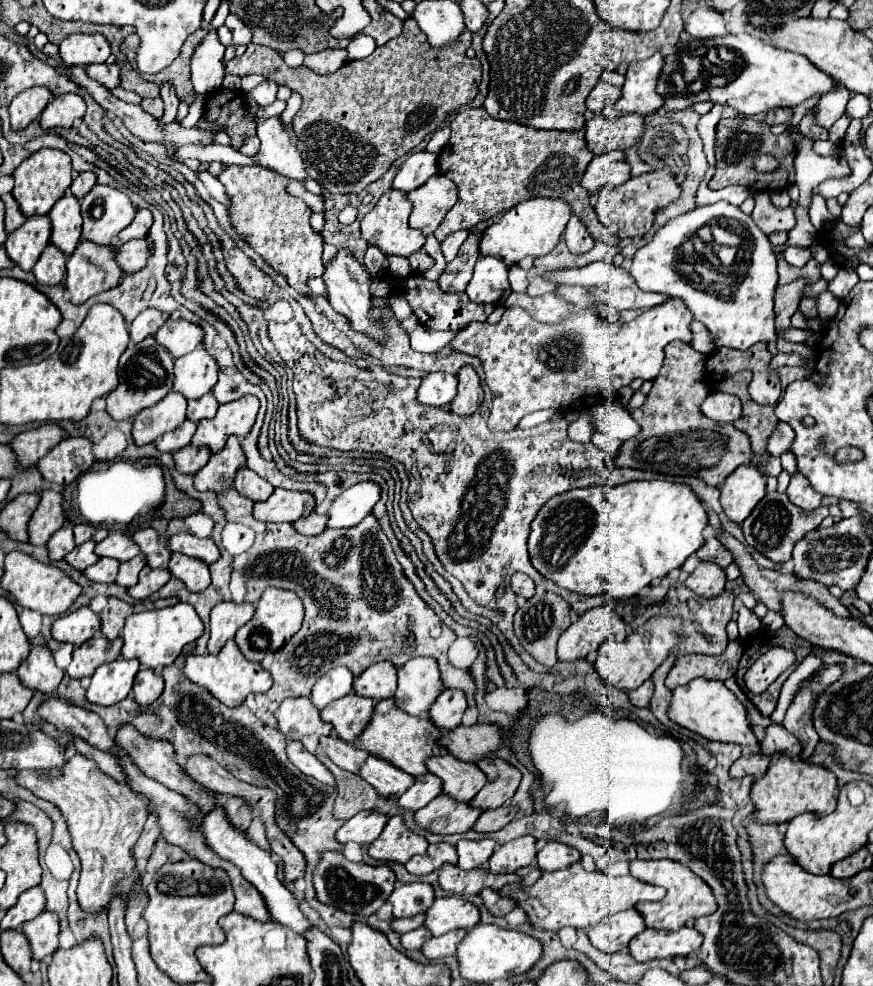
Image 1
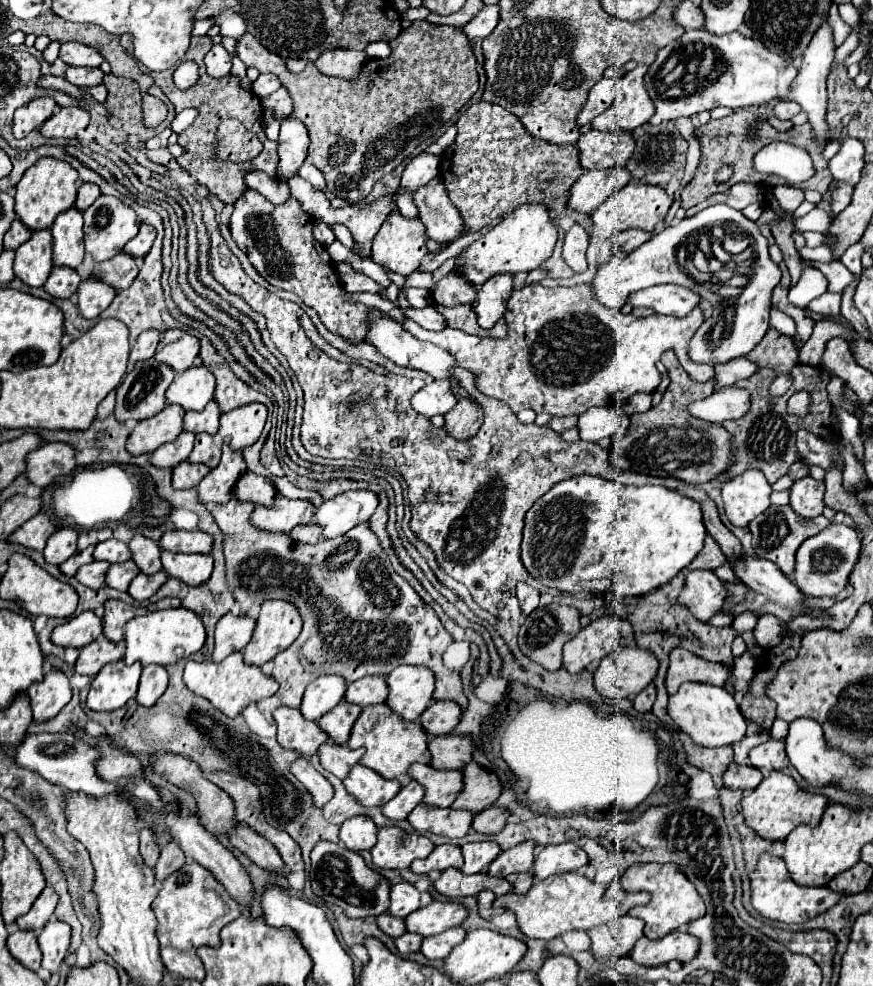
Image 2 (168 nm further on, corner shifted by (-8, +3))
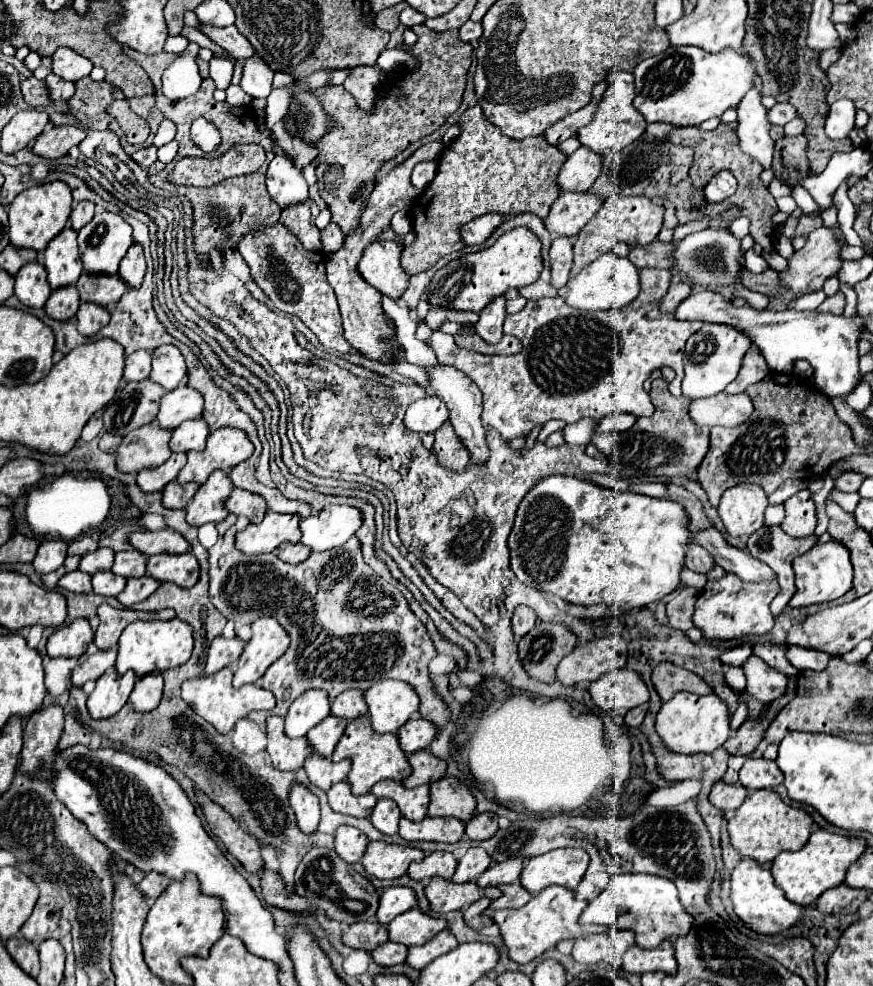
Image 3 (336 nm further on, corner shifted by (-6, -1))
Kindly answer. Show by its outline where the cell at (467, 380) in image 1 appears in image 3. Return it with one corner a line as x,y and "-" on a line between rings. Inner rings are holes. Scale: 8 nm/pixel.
449,420
445,422
445,426
441,426
435,432
433,450
435,450
441,466
447,466
447,468
461,472
469,464
469,450
463,446
461,438
455,434

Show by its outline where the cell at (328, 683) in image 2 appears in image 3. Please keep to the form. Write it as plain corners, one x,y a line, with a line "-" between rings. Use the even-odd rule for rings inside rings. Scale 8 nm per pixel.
321,688
307,690
289,708
285,716
285,734
289,738
305,736
313,726
331,714
329,694

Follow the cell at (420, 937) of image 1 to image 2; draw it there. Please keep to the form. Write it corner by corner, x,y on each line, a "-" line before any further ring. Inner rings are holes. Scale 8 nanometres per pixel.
405,932
403,936
395,938
395,948
399,950
399,954
411,954
411,952
417,952
421,948
421,936
419,934
409,934

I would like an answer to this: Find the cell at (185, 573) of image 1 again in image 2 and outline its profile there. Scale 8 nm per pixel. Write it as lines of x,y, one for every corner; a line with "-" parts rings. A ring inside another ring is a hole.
163,552
161,554
161,564
163,564
163,570
169,576
179,578
189,586
203,584
213,572
211,554
173,554
173,552

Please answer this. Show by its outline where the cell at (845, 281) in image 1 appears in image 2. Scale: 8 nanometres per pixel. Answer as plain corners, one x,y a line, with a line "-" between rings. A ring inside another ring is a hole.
803,259
803,261
811,263
813,268
821,270
825,274
825,278
829,280
829,292
843,292
845,286
853,280
853,274
849,274
849,270
845,270
845,266
839,260
817,262

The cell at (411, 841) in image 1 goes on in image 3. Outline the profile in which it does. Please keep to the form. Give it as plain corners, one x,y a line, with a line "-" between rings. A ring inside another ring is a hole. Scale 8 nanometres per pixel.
371,842
363,856
363,866
367,874
375,878
399,878
407,872
411,862
421,862
425,854
419,848
411,848
405,844
387,844
387,842

